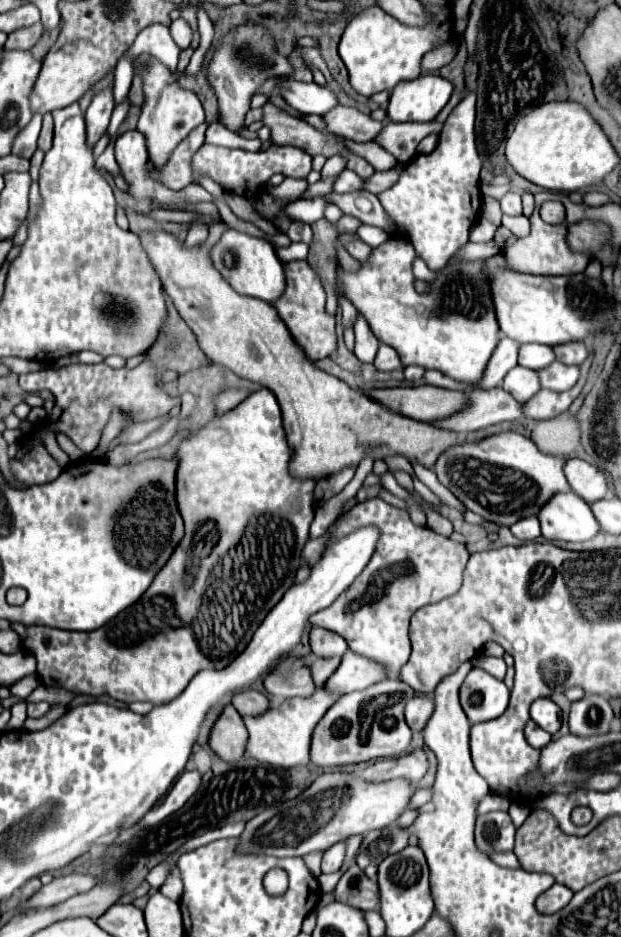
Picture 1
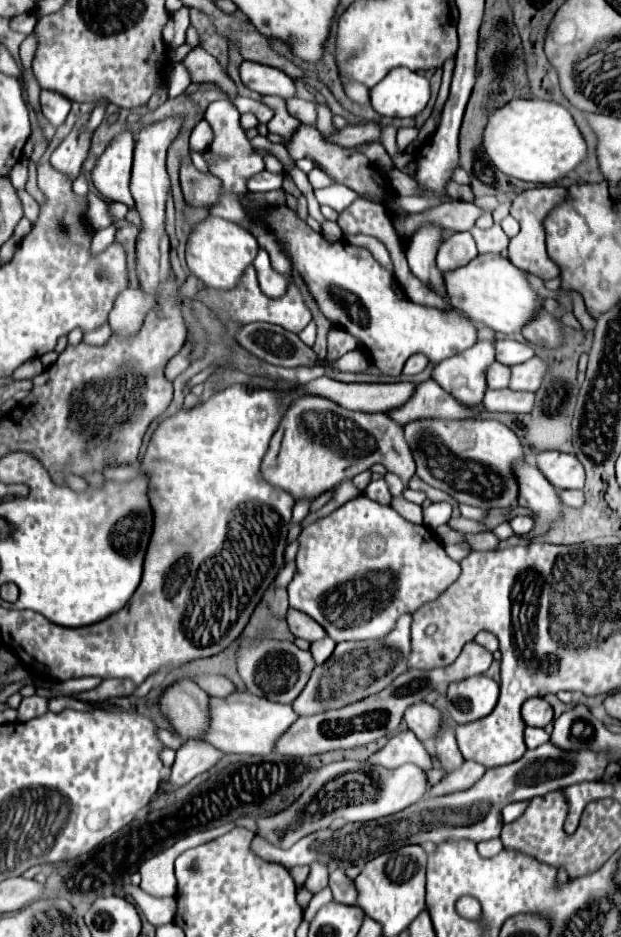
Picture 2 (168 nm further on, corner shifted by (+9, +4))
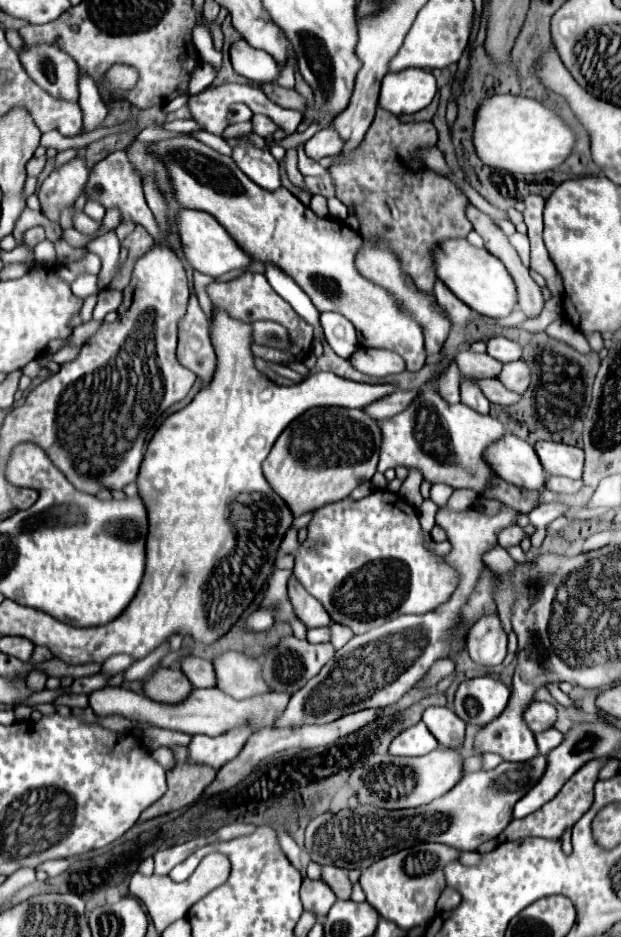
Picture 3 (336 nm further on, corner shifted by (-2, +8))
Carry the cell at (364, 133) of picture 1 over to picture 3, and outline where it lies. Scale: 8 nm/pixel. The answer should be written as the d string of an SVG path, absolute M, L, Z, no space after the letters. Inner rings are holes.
M262 84L262 90L272 102L280 104L282 108L292 108L298 112L306 110L306 100L296 90L286 90L286 88L280 88L278 84Z

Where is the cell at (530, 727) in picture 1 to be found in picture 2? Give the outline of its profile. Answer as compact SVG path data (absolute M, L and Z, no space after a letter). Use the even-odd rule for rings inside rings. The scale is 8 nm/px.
M525 728L525 744L527 748L537 748L549 740L549 734L543 728Z

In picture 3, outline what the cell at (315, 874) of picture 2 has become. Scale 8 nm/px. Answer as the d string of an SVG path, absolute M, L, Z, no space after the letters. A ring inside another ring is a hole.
M304 878L302 880L302 904L306 910L312 910L316 916L326 916L326 912L330 910L330 906L336 902L336 894L334 890L324 882L324 880L312 880L312 878Z

